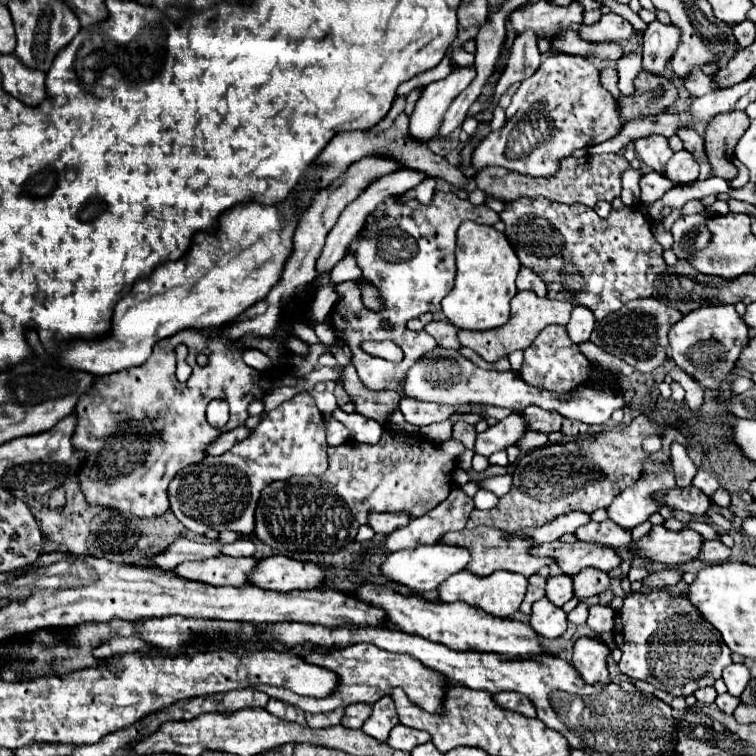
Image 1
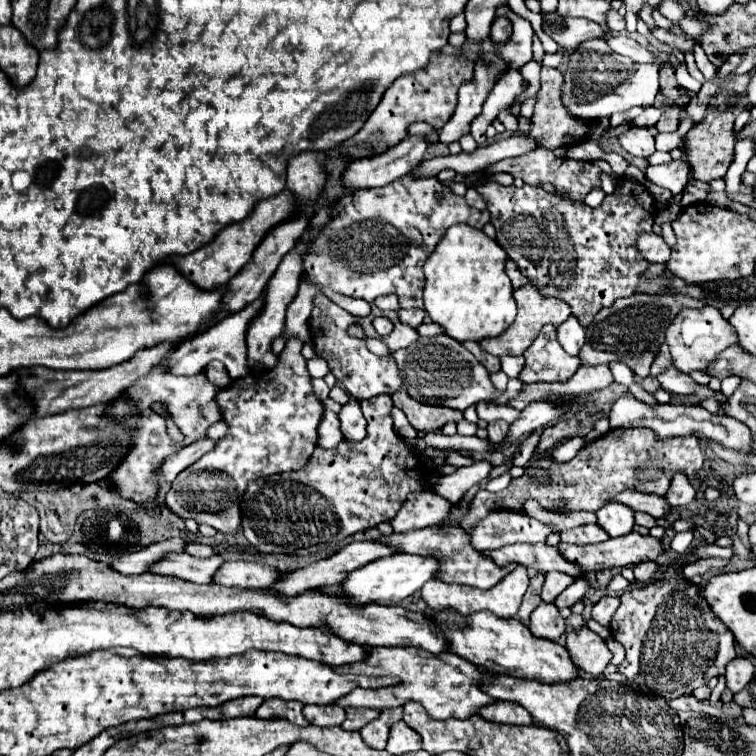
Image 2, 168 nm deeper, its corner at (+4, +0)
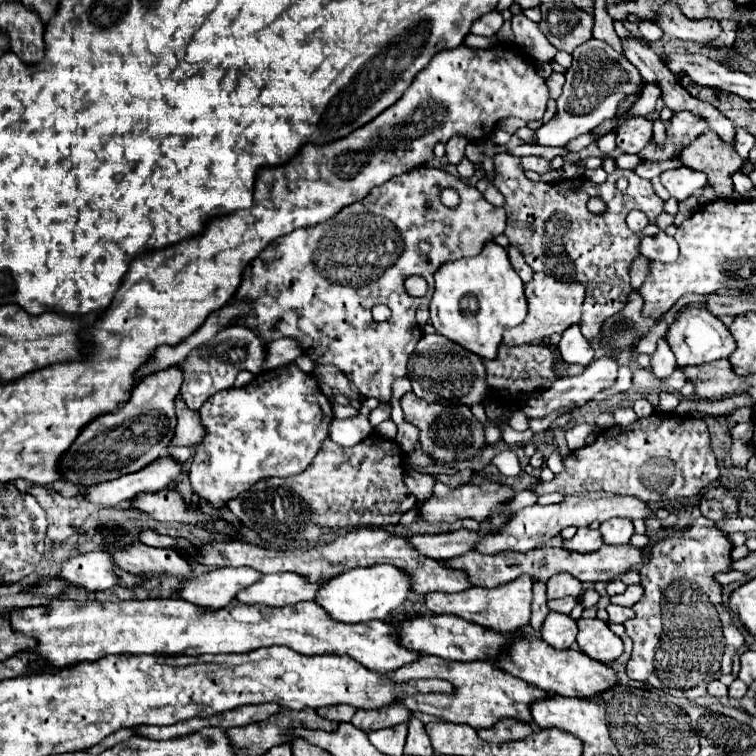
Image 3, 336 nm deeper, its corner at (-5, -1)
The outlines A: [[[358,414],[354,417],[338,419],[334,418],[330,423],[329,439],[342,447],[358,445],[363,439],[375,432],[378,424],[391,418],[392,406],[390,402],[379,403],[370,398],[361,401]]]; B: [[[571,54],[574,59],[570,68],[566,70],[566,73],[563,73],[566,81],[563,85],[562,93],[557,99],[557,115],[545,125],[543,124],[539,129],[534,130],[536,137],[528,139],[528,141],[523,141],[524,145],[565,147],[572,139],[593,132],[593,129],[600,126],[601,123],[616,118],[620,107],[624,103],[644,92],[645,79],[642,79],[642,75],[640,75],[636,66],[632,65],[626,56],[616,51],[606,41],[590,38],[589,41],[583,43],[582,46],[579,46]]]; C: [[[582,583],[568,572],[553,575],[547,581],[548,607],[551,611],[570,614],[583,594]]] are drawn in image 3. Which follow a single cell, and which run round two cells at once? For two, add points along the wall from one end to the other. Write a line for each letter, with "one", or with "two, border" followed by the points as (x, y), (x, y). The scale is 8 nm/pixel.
A: two, border (379, 403), (368, 416), (370, 424), (374, 428)
B: one
C: two, border (578, 598), (573, 595), (567, 595), (549, 600)

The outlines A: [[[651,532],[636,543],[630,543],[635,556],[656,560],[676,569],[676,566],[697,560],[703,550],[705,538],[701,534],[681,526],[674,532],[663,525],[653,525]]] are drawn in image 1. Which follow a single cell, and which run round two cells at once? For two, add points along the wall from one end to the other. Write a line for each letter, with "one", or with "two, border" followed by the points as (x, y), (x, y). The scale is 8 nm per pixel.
A: one

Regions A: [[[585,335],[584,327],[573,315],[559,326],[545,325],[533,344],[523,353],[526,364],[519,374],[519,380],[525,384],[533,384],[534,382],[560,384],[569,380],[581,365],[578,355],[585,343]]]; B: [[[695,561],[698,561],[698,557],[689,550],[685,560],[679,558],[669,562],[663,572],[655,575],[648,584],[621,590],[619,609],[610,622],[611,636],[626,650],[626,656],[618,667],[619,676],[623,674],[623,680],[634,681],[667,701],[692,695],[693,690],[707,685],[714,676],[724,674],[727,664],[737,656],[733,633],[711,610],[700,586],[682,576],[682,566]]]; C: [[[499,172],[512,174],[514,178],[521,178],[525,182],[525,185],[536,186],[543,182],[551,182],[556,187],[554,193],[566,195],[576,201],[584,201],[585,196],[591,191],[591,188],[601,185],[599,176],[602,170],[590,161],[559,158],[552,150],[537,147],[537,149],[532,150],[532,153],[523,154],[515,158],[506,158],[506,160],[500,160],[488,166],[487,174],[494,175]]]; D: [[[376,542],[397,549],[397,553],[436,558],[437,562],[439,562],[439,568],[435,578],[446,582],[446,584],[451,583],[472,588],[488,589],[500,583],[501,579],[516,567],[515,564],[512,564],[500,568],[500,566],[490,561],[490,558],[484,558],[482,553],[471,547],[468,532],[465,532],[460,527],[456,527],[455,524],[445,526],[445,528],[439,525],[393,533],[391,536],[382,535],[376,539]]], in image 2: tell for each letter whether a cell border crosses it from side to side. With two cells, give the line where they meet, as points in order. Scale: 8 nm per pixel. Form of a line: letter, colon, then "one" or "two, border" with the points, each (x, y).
A: two, border (556, 327), (555, 333), (558, 343), (571, 355), (577, 356)
B: one
C: one
D: one

